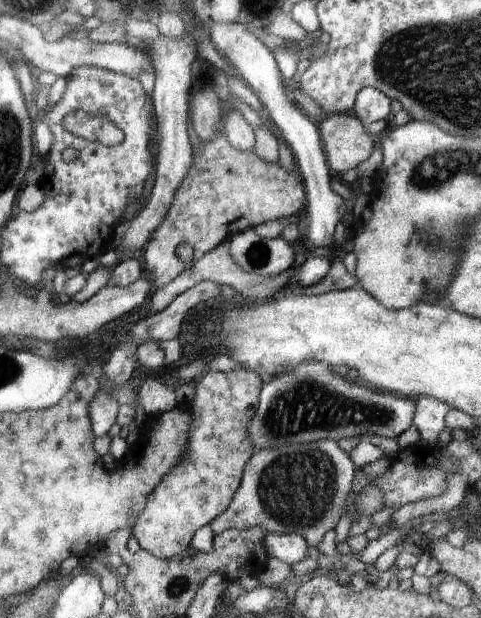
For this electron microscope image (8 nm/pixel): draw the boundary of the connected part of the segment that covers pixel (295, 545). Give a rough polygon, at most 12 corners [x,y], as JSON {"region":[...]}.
{"region":[[268,534],[270,557],[298,564],[308,556],[308,544],[297,534]]}

